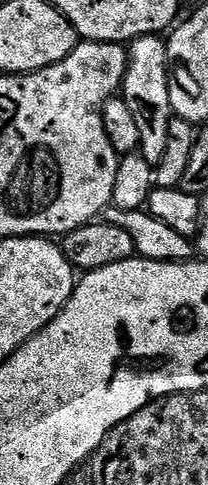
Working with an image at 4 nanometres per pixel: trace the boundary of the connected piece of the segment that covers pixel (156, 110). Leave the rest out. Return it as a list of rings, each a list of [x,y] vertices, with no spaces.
[[[161,35],[141,36],[129,45],[126,58],[126,76],[122,80],[120,98],[128,102],[134,121],[140,129],[142,157],[157,166],[164,158],[168,146],[168,126],[172,119],[170,110],[170,63],[166,40]]]

